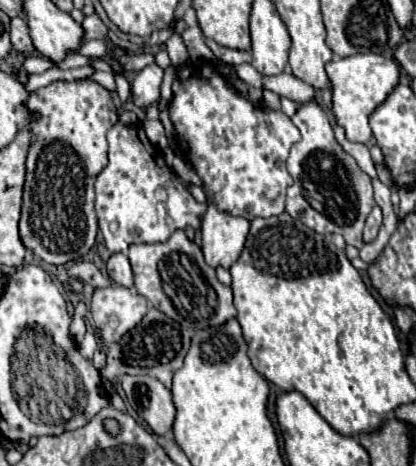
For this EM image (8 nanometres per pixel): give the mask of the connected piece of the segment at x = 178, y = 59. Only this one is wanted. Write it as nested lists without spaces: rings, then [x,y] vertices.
[[[173,34],[167,42],[165,42],[165,50],[169,52],[169,58],[173,62],[173,68],[179,68],[179,66],[185,66],[189,62],[189,54],[187,54],[187,48],[183,44],[183,38],[179,34]]]

